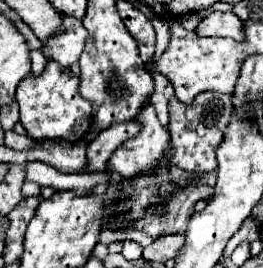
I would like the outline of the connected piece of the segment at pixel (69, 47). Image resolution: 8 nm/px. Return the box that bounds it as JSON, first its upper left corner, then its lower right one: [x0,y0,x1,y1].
[43,17,87,67]

